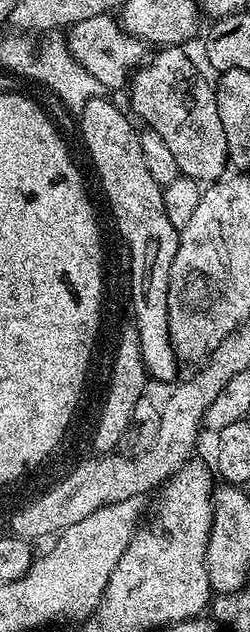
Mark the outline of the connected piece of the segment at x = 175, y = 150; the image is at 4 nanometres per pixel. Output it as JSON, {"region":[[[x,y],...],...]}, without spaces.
{"region":[[[167,45],[156,51],[159,52],[152,59],[150,56],[129,80],[130,114],[165,141],[179,166],[179,174],[196,179],[200,185],[210,185],[224,178],[223,170],[229,167],[225,129],[221,117],[217,117],[212,80],[199,72],[198,65],[183,52],[186,50],[182,46]]]}

